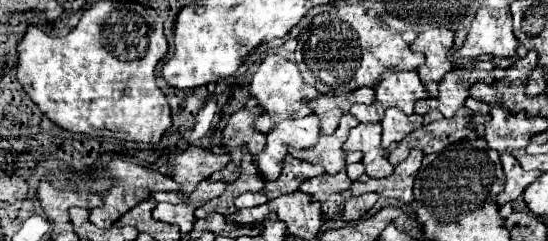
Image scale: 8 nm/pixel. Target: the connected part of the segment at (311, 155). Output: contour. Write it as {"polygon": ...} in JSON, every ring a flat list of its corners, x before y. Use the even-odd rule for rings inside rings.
{"polygon":[[345,114,341,118,339,128,331,136,321,136,319,142,313,148,307,150,289,150,291,156,311,162,311,164,321,164,327,174,337,174,345,168,345,152,343,151,343,142,349,136,349,130,355,128,359,122,351,114]]}

